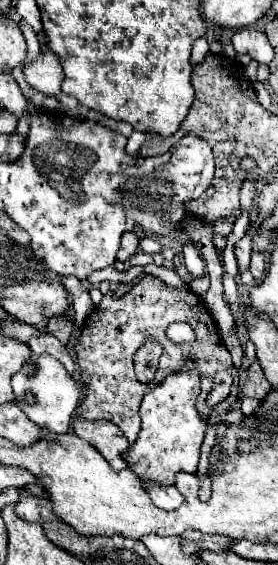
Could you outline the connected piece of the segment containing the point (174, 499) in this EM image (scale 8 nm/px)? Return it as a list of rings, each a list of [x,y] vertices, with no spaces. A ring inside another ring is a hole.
[[[152,483],[152,485],[148,485],[148,495],[154,501],[154,505],[160,509],[176,509],[182,503],[182,495],[178,493],[178,489],[174,485],[164,487],[164,485]]]

